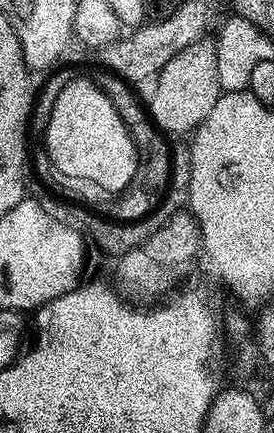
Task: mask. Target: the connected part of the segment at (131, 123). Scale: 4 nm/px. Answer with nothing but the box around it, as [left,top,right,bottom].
[101,72,173,224]

